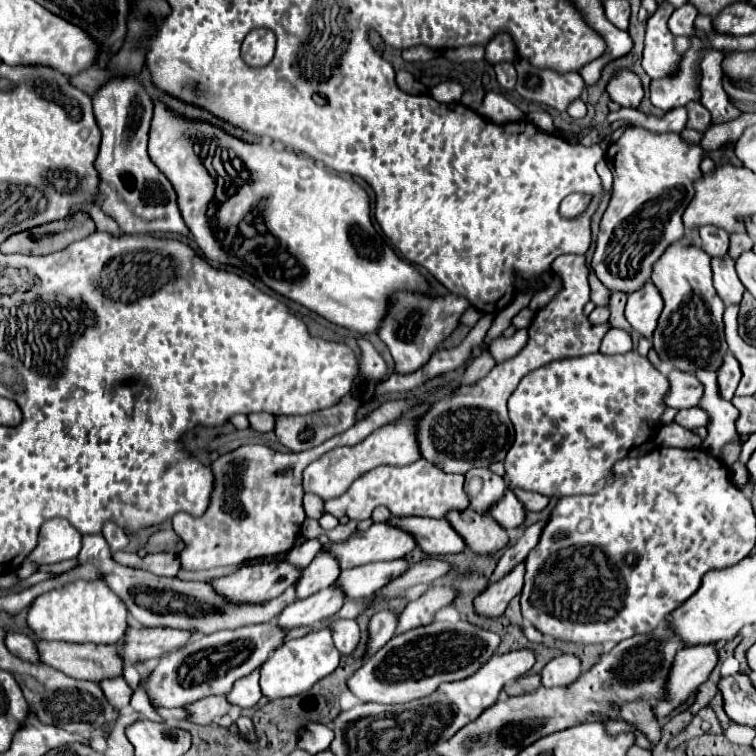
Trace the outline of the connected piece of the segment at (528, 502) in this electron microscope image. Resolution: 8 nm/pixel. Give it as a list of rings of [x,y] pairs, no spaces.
[[[515,491],[515,495],[519,497],[519,501],[529,509],[529,511],[543,511],[549,503],[549,499],[545,495],[539,493],[529,493],[529,491]]]

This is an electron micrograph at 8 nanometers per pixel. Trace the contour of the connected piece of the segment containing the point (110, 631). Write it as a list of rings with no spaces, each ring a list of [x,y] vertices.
[[[103,579],[73,581],[61,589],[53,589],[33,601],[27,613],[27,627],[35,639],[69,641],[69,643],[103,643],[115,645],[127,629],[127,607],[107,587]]]

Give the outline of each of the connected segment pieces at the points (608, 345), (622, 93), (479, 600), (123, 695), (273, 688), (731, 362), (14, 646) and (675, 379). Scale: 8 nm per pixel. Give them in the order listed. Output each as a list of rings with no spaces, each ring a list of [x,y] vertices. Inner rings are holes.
[[[611,327],[601,343],[601,353],[609,353],[609,355],[617,355],[617,353],[627,353],[633,349],[633,341],[629,331],[621,331],[617,327]]]
[[[619,71],[609,83],[607,83],[609,97],[619,103],[621,107],[639,107],[643,99],[643,87],[635,73],[631,71]]]
[[[517,565],[509,575],[505,575],[501,581],[485,589],[481,595],[473,599],[475,613],[481,617],[501,617],[507,603],[521,591],[523,587],[523,573],[525,565]]]
[[[119,677],[119,679],[107,679],[107,681],[101,681],[101,689],[107,697],[107,701],[119,709],[123,709],[125,705],[129,705],[129,699],[133,695],[133,691],[127,687],[125,679]]]
[[[321,629],[317,633],[309,633],[301,639],[293,639],[275,649],[273,657],[269,657],[261,667],[261,691],[267,699],[293,697],[309,691],[319,679],[331,675],[339,665],[339,651],[333,645],[333,631]]]
[[[727,353],[725,359],[723,359],[723,365],[719,367],[717,371],[719,375],[719,389],[721,389],[721,395],[729,401],[733,395],[735,395],[735,389],[737,389],[737,383],[741,379],[741,369],[739,369],[739,361]]]
[[[7,633],[5,645],[13,655],[17,655],[29,663],[41,663],[41,659],[37,659],[37,647],[33,647],[33,639],[29,635]]]
[[[673,369],[667,377],[669,377],[669,383],[671,383],[671,391],[665,397],[665,403],[669,407],[689,409],[689,407],[699,405],[699,399],[703,395],[703,387],[701,387],[701,381],[693,373]]]

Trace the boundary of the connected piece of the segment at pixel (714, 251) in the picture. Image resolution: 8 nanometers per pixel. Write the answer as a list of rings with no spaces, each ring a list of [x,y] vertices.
[[[705,225],[699,231],[701,237],[701,249],[707,251],[711,257],[725,257],[727,249],[729,249],[729,233],[713,227],[713,225]]]

